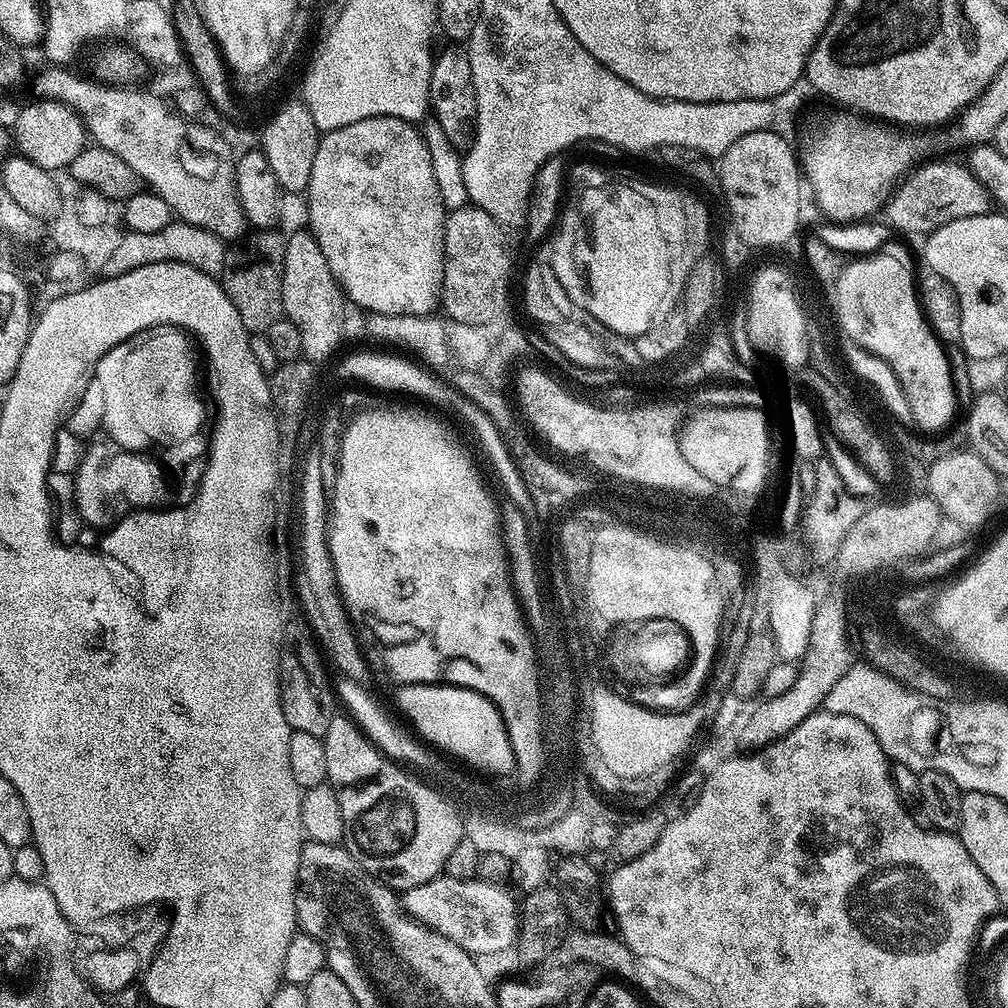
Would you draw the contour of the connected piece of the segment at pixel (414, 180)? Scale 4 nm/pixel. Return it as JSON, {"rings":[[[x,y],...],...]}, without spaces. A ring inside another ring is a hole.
{"rings":[[[371,116],[362,122],[354,122],[350,126],[336,128],[332,132],[324,132],[320,137],[320,145],[314,154],[314,170],[310,170],[310,182],[306,193],[308,199],[308,220],[310,231],[322,246],[322,258],[330,265],[334,278],[344,289],[345,297],[352,300],[365,313],[381,312],[382,314],[410,314],[426,316],[438,304],[440,287],[444,281],[444,217],[446,209],[438,194],[438,182],[434,182],[434,166],[430,166],[430,150],[426,150],[426,142],[421,129],[415,123],[399,120],[393,116]]]}

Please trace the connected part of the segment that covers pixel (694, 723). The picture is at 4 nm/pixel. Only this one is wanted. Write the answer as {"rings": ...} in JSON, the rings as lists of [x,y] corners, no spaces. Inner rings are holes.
{"rings":[[[738,602],[731,605],[730,611],[724,617],[721,626],[718,649],[715,655],[711,673],[702,691],[691,701],[692,712],[680,717],[652,716],[649,712],[641,712],[639,703],[627,700],[615,692],[615,687],[596,688],[592,692],[592,710],[595,716],[596,741],[604,754],[608,767],[625,776],[637,776],[650,772],[659,764],[670,761],[680,748],[684,747],[684,740],[692,735],[692,731],[701,731],[706,721],[717,711],[716,703],[731,689],[734,678],[735,663],[738,662],[739,652],[743,648],[749,633],[753,631],[752,620],[746,615],[748,608]]]}

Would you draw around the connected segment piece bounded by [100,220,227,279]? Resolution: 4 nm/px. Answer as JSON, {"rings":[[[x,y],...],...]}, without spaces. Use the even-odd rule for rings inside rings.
{"rings":[[[173,220],[170,226],[164,226],[157,233],[139,233],[125,231],[124,241],[105,262],[101,275],[108,279],[129,273],[141,266],[161,264],[166,261],[178,261],[200,268],[208,275],[221,275],[227,247],[216,233],[208,231],[198,225],[186,223],[181,220]]]}

